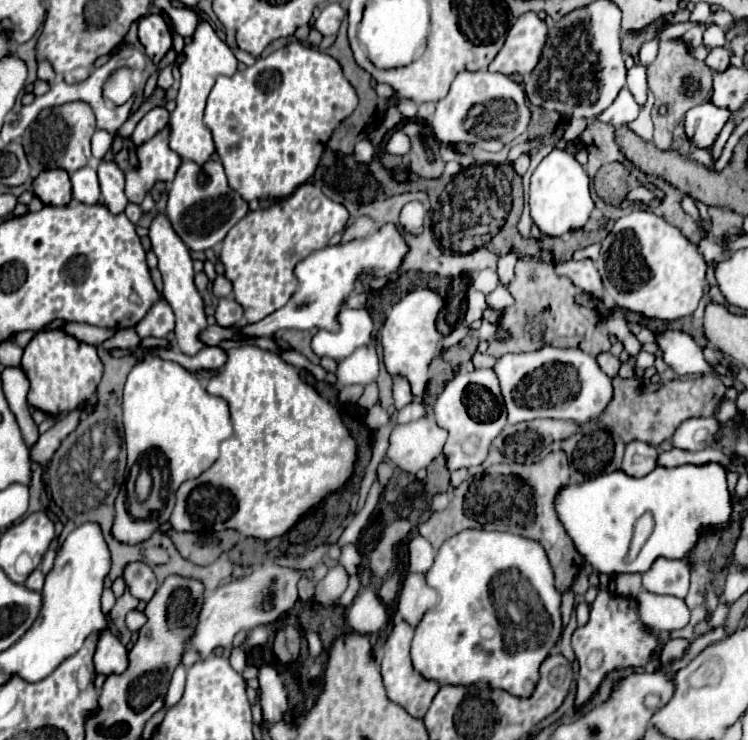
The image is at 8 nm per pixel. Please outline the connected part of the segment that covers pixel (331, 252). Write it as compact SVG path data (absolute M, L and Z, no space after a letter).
M392 224L382 226L374 234L370 234L364 240L354 240L348 244L336 244L336 246L326 246L314 254L310 254L306 260L302 260L296 266L296 278L298 278L298 290L294 296L288 300L286 306L280 310L272 312L270 316L246 324L242 328L224 328L224 326L208 326L204 330L204 336L200 336L208 346L218 346L222 340L236 338L238 334L242 336L272 336L278 330L286 328L296 328L296 330L312 330L312 328L332 328L336 330L336 312L342 308L344 298L352 292L352 282L358 272L370 270L370 276L386 276L402 264L402 258L406 254L408 246L400 234L400 230Z

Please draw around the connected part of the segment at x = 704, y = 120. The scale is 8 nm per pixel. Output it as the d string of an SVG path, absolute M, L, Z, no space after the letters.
M708 100L686 112L684 116L686 138L692 142L692 146L712 152L714 142L728 118L730 118L730 112L726 108L716 108Z

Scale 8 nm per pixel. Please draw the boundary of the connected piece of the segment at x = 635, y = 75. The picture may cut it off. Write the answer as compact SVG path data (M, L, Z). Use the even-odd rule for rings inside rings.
M636 64L636 66L632 66L632 68L628 70L626 88L634 94L634 98L636 98L636 102L638 102L640 106L646 104L646 92L648 92L648 88L646 88L646 68L644 68L644 66Z

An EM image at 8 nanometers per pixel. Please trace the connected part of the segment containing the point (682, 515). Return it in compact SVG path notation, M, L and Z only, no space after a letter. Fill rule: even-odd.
M708 462L708 464L684 464L684 466L676 466L676 468L664 468L664 466L656 466L650 474L642 476L642 478L632 478L626 476L624 472L610 472L598 478L592 478L588 482L584 482L582 486L568 486L564 488L564 492L560 492L560 496L556 498L556 512L560 516L560 522L564 524L566 532L570 534L570 538L576 544L576 550L586 558L586 562L590 562L598 572L602 574L622 574L622 572L646 572L650 570L650 566L656 562L656 558L676 558L676 560L684 560L690 556L690 552L696 548L700 534L708 528L714 532L722 532L728 528L730 518L732 518L732 494L726 486L726 468L718 462ZM650 512L654 516L654 532L648 538L648 542L644 544L644 548L640 550L640 554L636 556L636 560L628 562L628 548L630 548L630 540L632 540L632 530L634 530L634 522L644 514Z

